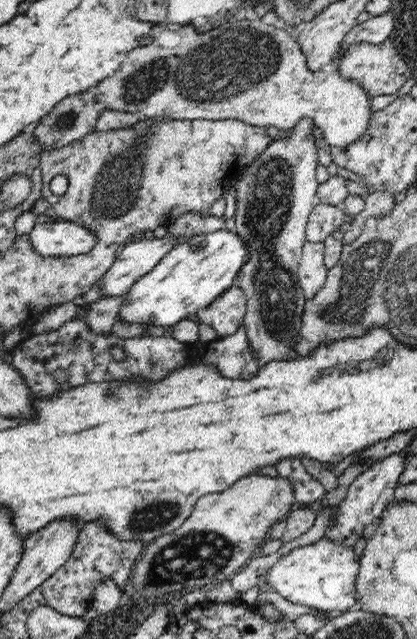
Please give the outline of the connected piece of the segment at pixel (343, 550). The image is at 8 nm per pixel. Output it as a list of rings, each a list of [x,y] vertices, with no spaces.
[[[320,539],[316,543],[289,551],[262,573],[267,587],[290,603],[339,614],[357,603],[355,581],[359,563],[360,557],[355,558],[353,547],[336,543],[333,539]]]

